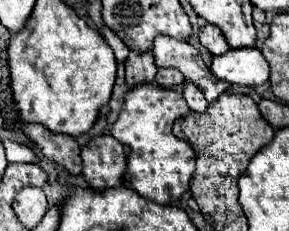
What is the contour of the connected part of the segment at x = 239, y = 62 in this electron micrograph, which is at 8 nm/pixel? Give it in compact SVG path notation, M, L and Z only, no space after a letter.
M231 48L229 52L215 56L211 64L213 76L229 84L257 86L269 80L269 64L259 48Z

